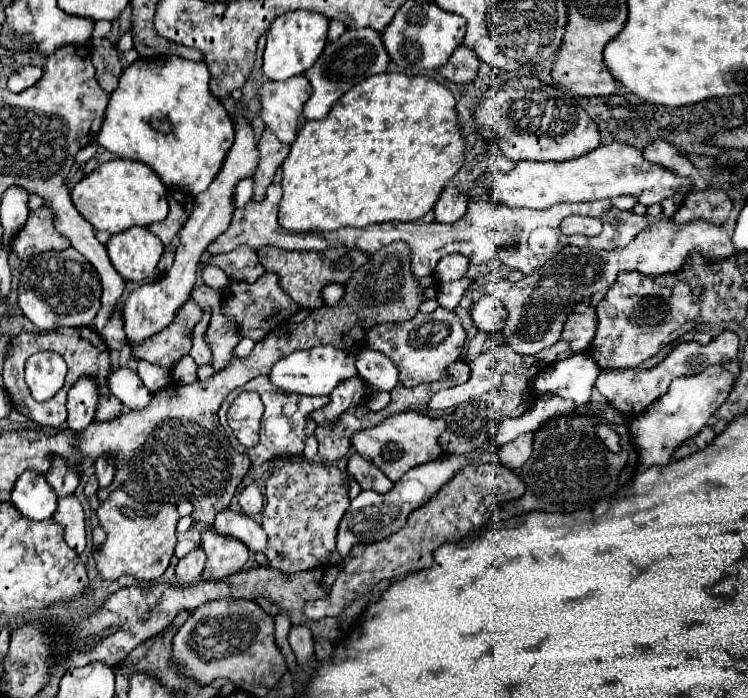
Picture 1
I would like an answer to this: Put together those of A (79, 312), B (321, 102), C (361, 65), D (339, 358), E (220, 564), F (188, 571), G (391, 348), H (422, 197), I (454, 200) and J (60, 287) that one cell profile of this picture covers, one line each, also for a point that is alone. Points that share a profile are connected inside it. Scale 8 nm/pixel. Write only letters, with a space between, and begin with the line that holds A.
A J
B C
D
E
F
G
H
I

